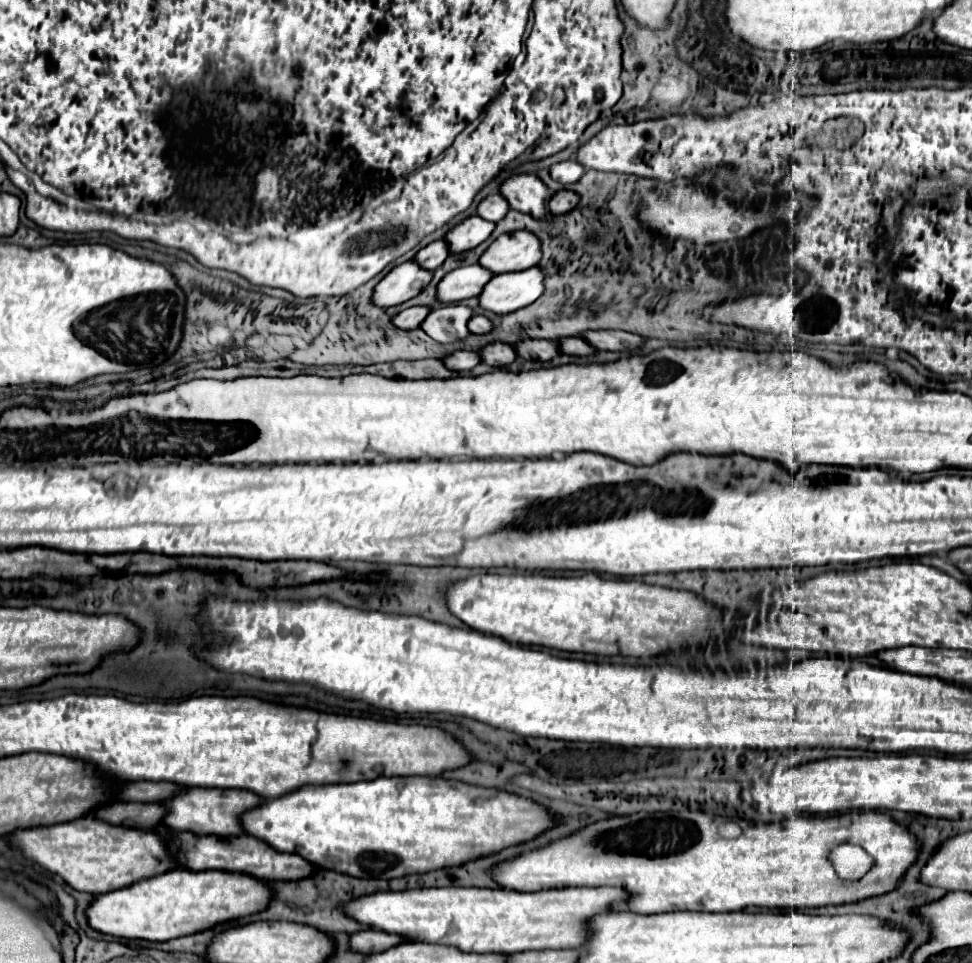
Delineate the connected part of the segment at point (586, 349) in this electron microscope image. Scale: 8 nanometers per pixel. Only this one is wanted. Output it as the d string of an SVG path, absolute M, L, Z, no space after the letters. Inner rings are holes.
M582 338L558 340L558 350L568 356L588 356L594 352L594 348L590 348L590 344L586 344Z

